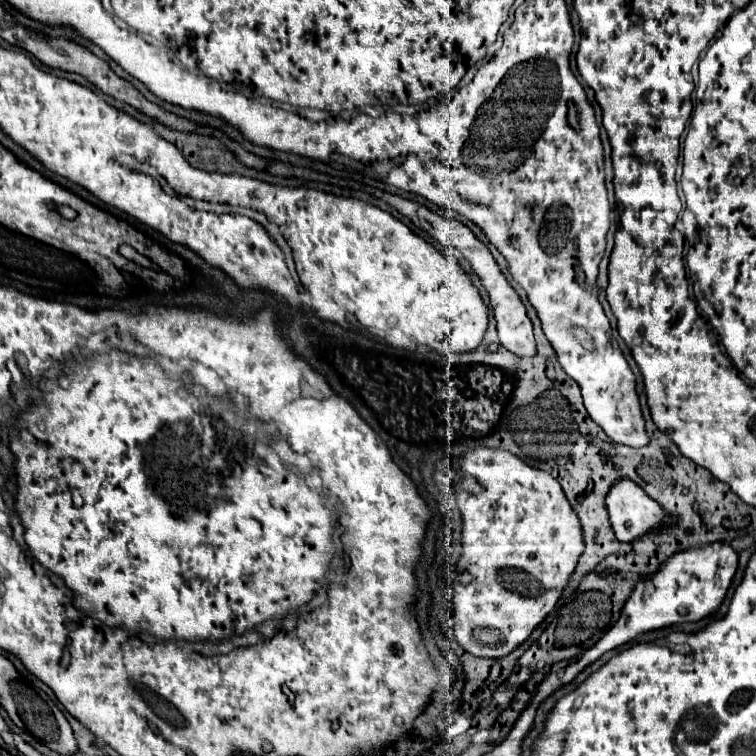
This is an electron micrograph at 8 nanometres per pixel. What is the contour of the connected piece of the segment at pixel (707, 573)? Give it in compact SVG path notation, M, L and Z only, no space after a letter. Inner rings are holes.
M706 544L702 548L686 548L686 552L676 552L670 556L670 560L666 560L666 564L662 564L662 568L658 568L658 572L650 574L654 592L648 598L644 598L644 580L638 580L620 612L618 622L598 642L598 656L648 630L658 630L682 622L698 622L704 616L714 614L724 600L736 568L738 554L728 544Z

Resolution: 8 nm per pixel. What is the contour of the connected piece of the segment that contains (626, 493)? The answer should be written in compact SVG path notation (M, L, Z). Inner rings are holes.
M620 478L612 484L606 496L606 510L620 542L630 542L650 532L662 520L672 522L666 518L660 504L646 496L646 492L628 478Z

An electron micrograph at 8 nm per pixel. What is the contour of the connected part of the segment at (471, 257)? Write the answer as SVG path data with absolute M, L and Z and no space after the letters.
M376 192L378 198L382 198L384 202L388 202L392 208L396 208L400 214L404 214L414 226L422 228L430 238L434 238L438 244L442 244L444 248L446 246L454 246L462 252L462 256L468 260L468 264L472 266L472 270L478 274L482 286L486 288L488 292L488 298L490 298L490 304L492 304L492 310L494 310L494 318L496 318L496 328L498 328L498 338L500 338L500 344L504 348L508 348L510 352L514 352L516 356L534 356L536 352L536 344L534 344L534 334L532 334L532 322L530 318L526 316L526 308L520 300L520 296L514 292L514 288L508 284L508 280L504 278L504 274L500 272L498 264L494 262L492 254L488 252L488 248L472 234L470 228L466 228L462 222L454 220L454 218L444 218L440 214L434 214L432 210L428 210L426 206L418 204L418 202L412 202L408 198L402 198L402 196L394 196L394 194L388 194L388 192Z

